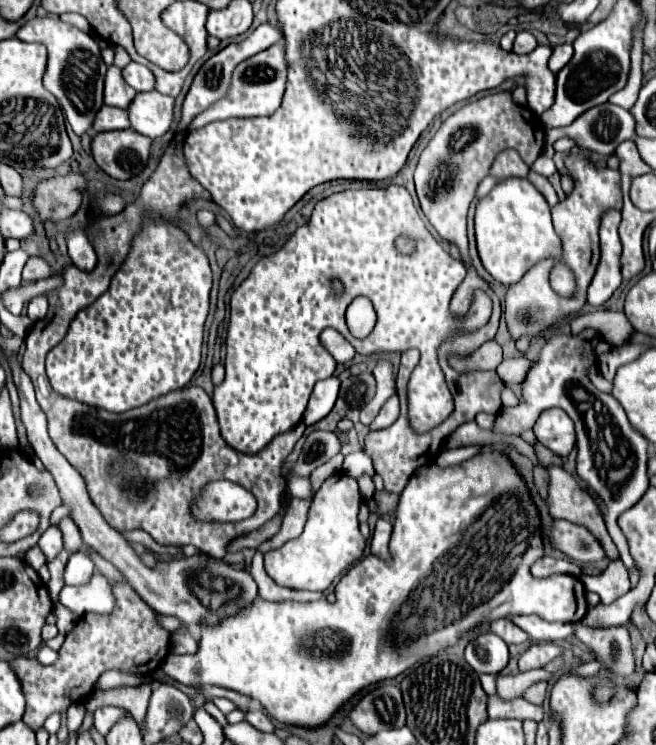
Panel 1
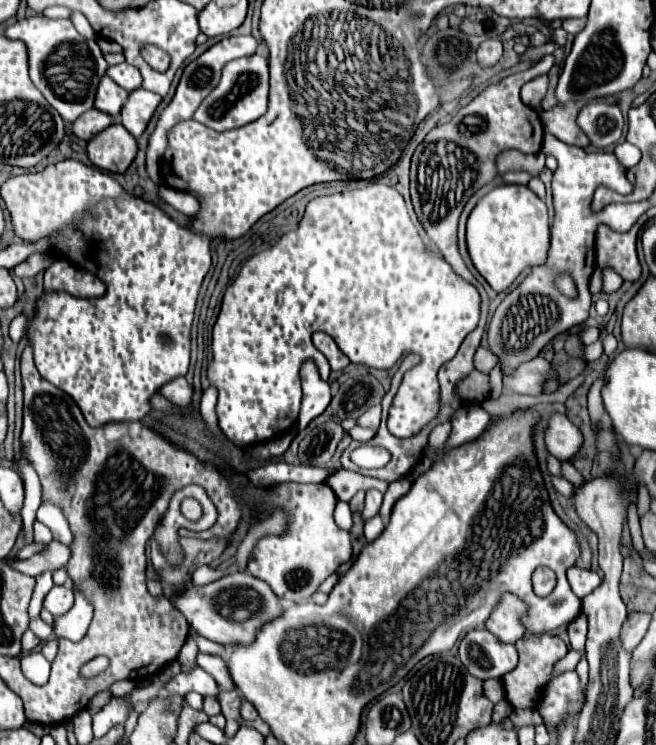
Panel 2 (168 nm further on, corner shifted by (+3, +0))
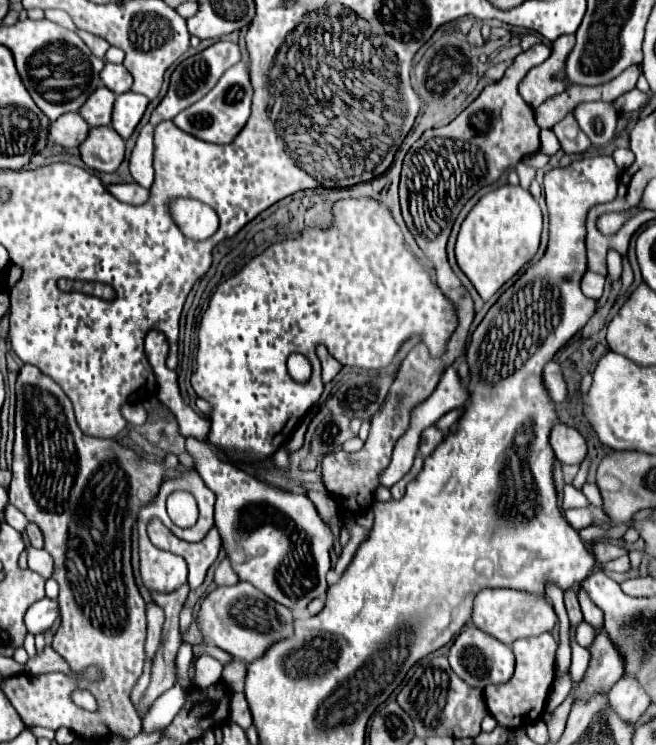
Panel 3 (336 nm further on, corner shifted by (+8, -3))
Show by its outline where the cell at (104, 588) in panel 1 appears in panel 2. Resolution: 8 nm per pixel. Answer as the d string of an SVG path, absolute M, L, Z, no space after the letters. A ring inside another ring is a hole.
M53 586L43 600L43 608L49 610L55 618L63 616L73 606L73 592L67 586Z

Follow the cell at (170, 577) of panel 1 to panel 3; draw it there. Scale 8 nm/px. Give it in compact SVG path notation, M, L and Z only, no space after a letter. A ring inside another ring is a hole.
M238 581L236 585L216 587L208 593L204 603L198 611L198 627L210 643L230 653L234 659L240 661L254 661L256 657L264 655L268 645L292 635L292 611L284 605L278 605L262 591L254 589L254 585L246 581Z

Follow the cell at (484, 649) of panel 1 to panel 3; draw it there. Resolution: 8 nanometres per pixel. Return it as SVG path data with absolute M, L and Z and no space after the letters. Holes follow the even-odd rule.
M468 627L464 629L456 641L450 647L450 655L448 655L450 667L454 669L456 675L460 675L468 685L472 687L480 687L484 689L486 685L498 685L498 683L506 683L512 673L514 673L514 653L508 645L500 643L498 639L490 637L488 633L480 631L478 627Z

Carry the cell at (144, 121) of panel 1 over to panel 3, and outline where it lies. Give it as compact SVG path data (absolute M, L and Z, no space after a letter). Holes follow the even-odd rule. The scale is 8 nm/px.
M128 91L116 97L114 113L112 113L112 127L118 131L122 139L128 139L134 133L146 107L148 107L148 97L140 93Z

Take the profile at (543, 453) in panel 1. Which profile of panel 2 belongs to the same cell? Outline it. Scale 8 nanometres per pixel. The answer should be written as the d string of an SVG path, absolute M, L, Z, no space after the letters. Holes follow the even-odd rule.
M563 462L563 478L567 478L575 488L581 488L581 486L585 484L583 476L581 476L581 474L575 470L575 466L569 464L569 462Z

